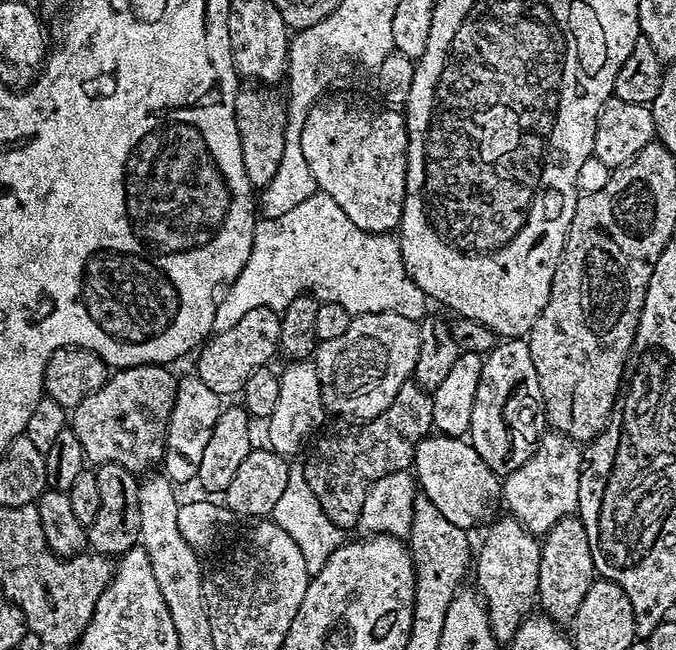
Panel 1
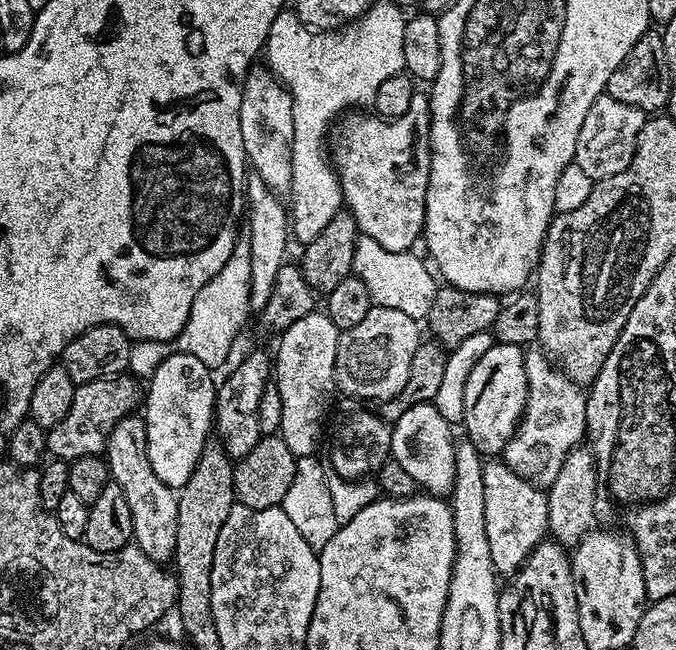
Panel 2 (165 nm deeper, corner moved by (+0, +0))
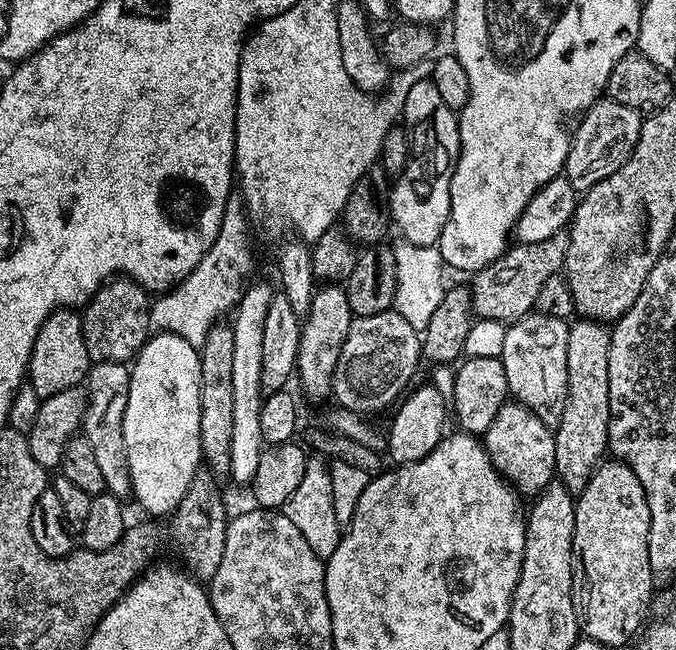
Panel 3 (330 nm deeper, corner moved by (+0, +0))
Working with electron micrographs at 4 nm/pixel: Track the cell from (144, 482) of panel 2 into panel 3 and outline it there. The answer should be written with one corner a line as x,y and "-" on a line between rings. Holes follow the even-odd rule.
116,362
93,363
88,370
86,381
86,403
84,405
84,423
82,434
94,449
94,459
98,461
98,470
104,479
105,489
113,496
127,497
132,490
130,470
126,458
126,446
122,438
122,418
126,414
126,398
130,386
130,368
128,364

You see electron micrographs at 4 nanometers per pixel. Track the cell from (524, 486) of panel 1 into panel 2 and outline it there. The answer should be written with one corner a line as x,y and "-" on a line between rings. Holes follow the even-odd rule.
525,351
524,365
528,379
524,417
520,420
520,425
516,428
510,443
504,447
502,459
510,466
510,470
514,470
514,474
531,480
533,484
547,490
554,482
554,478
558,478
558,470
562,470
562,462
566,462
570,450
585,439
588,430
586,422
588,397
585,389
574,383
547,352

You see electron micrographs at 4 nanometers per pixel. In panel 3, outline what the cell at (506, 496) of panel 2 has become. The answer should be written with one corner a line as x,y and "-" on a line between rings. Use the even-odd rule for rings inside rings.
515,402
504,403
498,410
498,414
494,414
494,422
490,422
488,429
482,433
482,443
484,449
488,451
490,462
498,469
500,475
524,498
539,496
547,484
553,483
556,476
555,441
556,433
550,425
542,422
542,418
538,418
538,414
534,414
534,410
530,410
525,404

